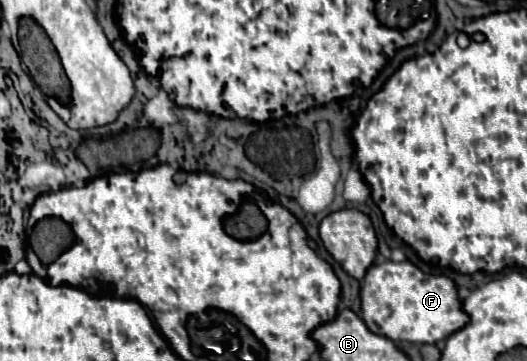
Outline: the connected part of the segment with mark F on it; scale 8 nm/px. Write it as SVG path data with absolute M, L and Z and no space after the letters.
M409 261L371 265L361 285L361 317L369 331L391 341L437 343L467 325L467 313L457 297L455 283L443 275L427 275Z

